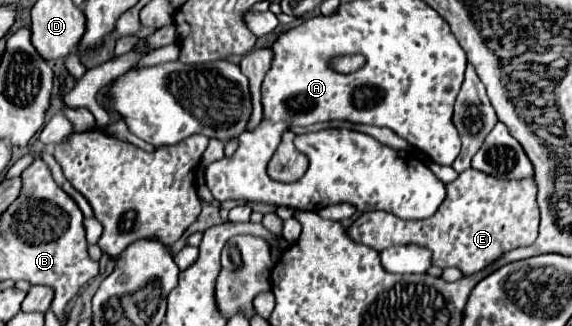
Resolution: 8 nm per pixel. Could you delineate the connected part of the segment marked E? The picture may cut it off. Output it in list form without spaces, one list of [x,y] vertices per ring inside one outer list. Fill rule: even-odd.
[[[469,168],[461,172],[455,182],[447,184],[447,196],[431,218],[401,220],[387,212],[365,212],[347,228],[347,236],[377,252],[391,246],[417,244],[431,250],[433,266],[455,266],[469,276],[505,252],[535,242],[539,226],[539,206],[535,198],[537,184],[533,180],[497,180]]]

